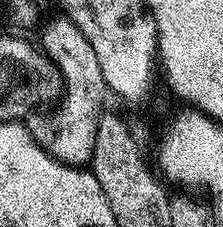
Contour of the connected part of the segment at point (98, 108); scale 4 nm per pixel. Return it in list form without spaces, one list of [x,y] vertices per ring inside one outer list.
[[[59,19],[43,25],[44,33],[41,34],[40,40],[38,39],[38,44],[53,60],[62,81],[62,99],[58,104],[60,109],[45,120],[40,114],[27,117],[26,127],[34,142],[38,142],[38,146],[42,146],[46,154],[63,164],[84,166],[91,161],[94,154],[94,138],[98,122],[105,111],[106,85],[102,78],[102,66],[98,66],[98,57],[94,55],[94,46],[86,42],[86,38],[73,20]]]

